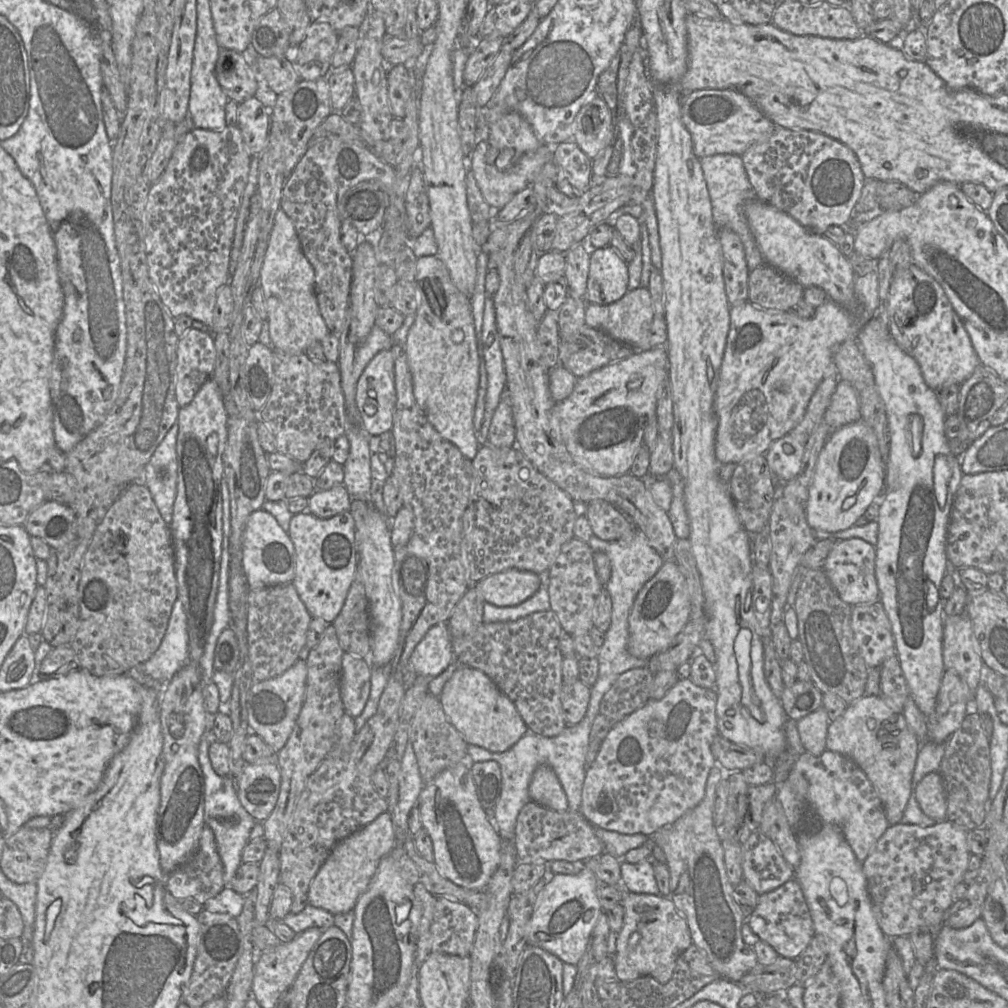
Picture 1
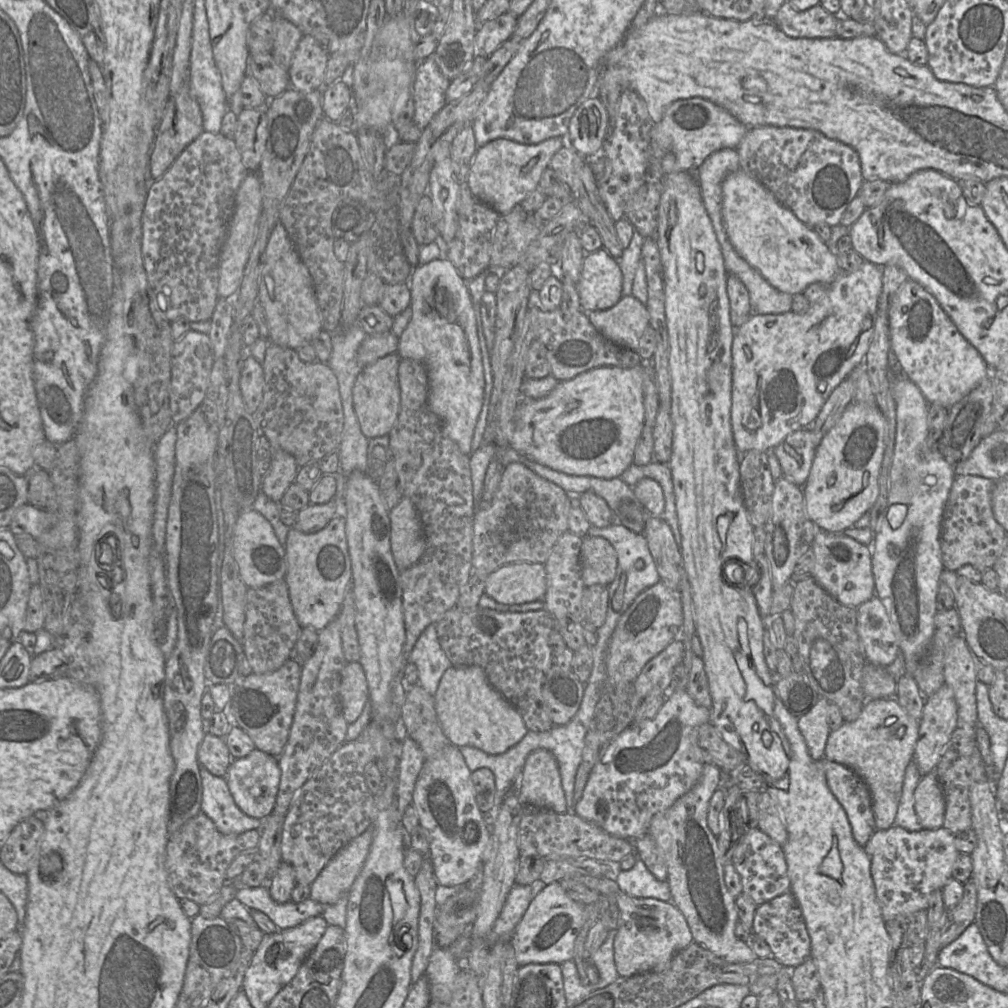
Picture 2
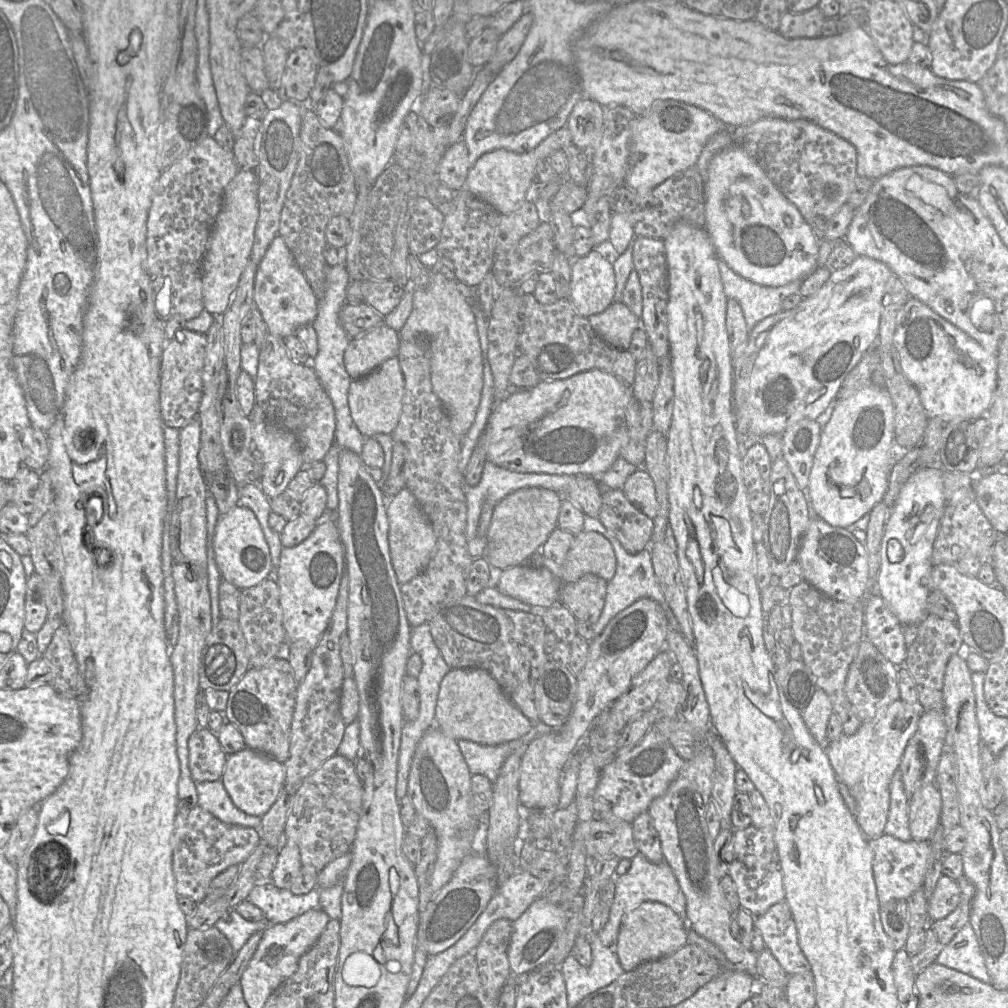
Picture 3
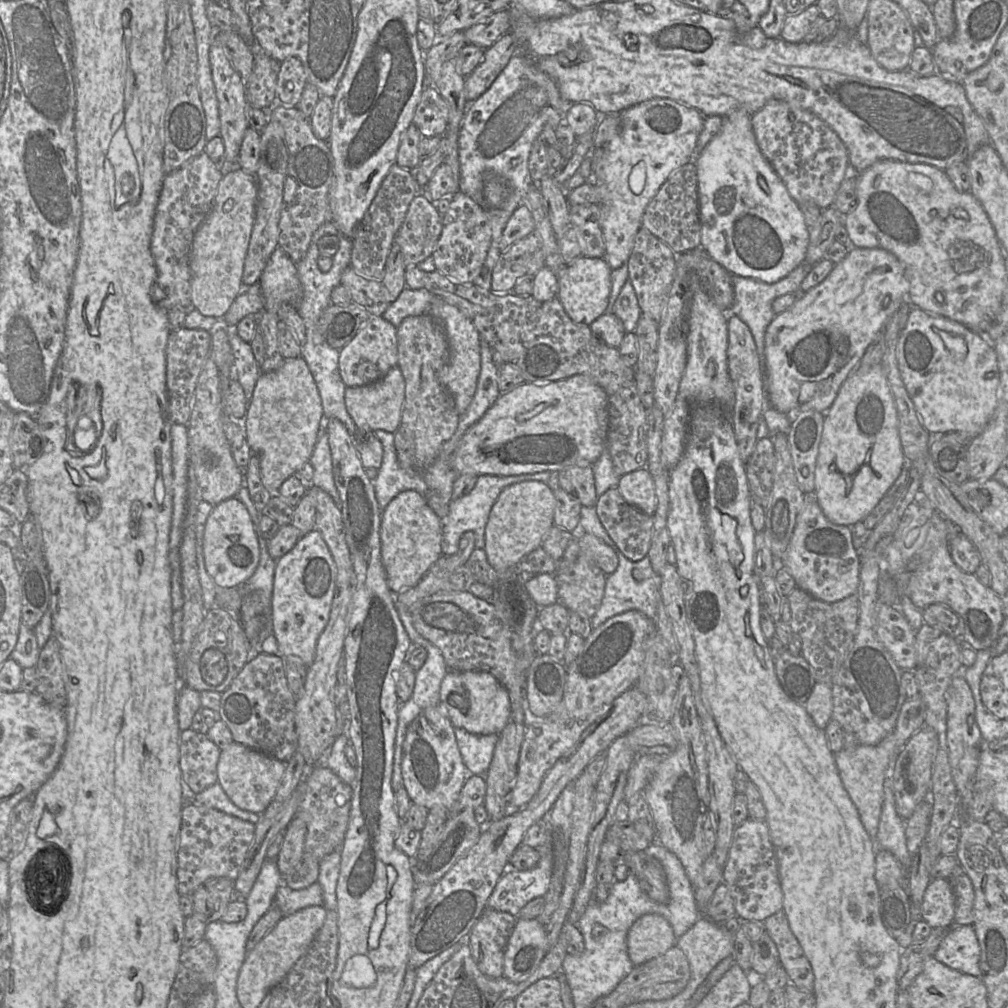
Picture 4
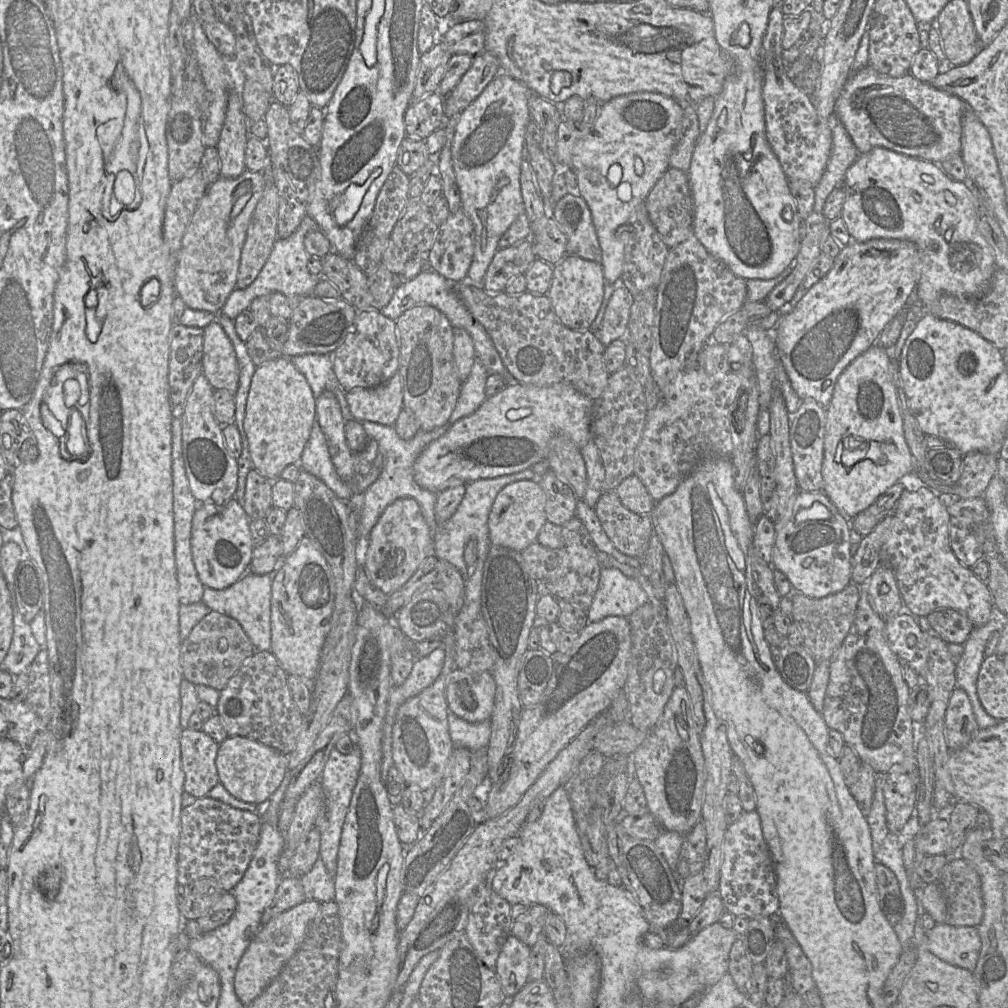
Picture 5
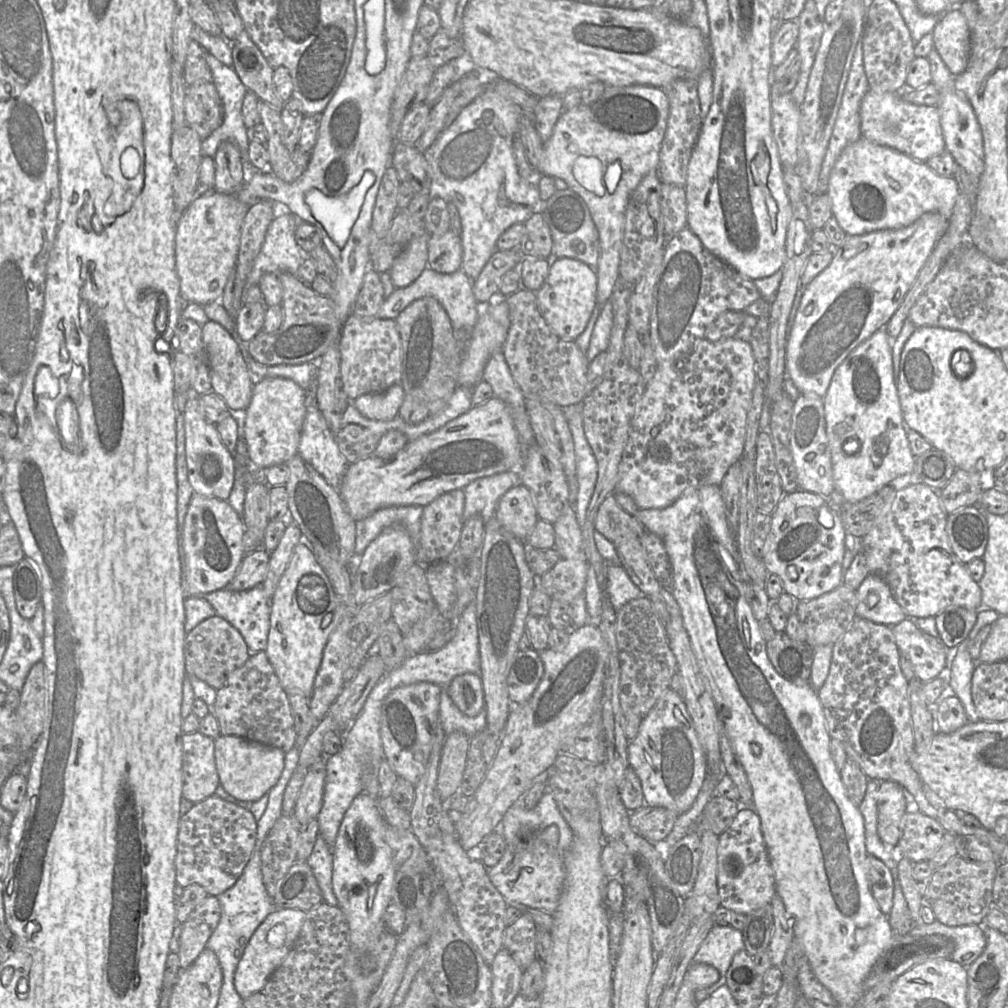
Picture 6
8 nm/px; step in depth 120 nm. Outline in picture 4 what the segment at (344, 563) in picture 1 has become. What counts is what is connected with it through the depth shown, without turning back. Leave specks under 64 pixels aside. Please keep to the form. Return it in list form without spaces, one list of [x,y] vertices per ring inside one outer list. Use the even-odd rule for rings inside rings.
[[[312,529],[295,546],[276,561],[271,599],[271,632],[281,657],[298,656],[308,667],[315,658],[317,640],[326,627],[336,586],[337,568],[320,532]]]

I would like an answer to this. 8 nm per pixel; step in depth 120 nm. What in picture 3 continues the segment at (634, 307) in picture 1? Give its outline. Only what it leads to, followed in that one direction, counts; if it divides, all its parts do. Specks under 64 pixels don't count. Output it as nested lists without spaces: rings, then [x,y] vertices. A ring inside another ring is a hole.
[[[621,301],[612,303],[605,311],[587,319],[594,332],[617,349],[627,350],[633,332],[641,327],[640,319]]]

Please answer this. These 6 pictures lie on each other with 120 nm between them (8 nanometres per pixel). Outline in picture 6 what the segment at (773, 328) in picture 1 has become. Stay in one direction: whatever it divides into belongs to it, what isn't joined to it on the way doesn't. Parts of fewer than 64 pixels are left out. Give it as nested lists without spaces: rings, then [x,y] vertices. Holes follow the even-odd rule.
[[[927,212],[918,218],[914,223],[906,227],[899,229],[881,229],[861,235],[847,235],[843,243],[840,246],[835,247],[834,256],[830,264],[822,272],[820,272],[806,287],[804,287],[804,292],[796,312],[793,325],[789,331],[786,352],[786,371],[792,378],[800,394],[817,394],[823,398],[828,390],[832,376],[838,366],[859,344],[868,339],[877,330],[885,328],[886,324],[902,304],[906,294],[912,287],[919,272],[930,257],[937,242],[945,233],[949,221],[950,219],[947,220],[939,213]]]

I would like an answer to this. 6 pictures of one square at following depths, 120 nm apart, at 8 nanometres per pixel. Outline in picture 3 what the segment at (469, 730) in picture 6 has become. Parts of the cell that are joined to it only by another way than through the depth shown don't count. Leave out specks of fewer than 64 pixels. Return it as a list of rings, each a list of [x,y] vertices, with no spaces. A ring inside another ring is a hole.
[[[540,721],[533,723],[530,731],[522,737],[506,743],[489,746],[465,739],[459,739],[457,743],[470,773],[482,774],[495,783],[502,765],[511,754],[517,753],[521,757],[535,737],[551,732],[553,729]]]

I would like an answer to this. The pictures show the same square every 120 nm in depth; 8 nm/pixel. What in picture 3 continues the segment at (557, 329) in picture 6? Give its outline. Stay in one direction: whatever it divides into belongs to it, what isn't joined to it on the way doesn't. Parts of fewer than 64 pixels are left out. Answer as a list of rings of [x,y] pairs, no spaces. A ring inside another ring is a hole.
[[[596,249],[571,264],[569,301],[585,318],[605,311],[615,292],[613,265]]]

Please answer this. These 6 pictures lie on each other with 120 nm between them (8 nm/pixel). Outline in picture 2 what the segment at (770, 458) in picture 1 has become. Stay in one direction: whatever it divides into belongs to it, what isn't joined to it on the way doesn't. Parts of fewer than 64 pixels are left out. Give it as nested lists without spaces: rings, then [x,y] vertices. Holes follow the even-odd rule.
[[[804,428],[788,435],[773,451],[783,476],[798,486],[804,486],[818,446],[812,441],[812,431]]]

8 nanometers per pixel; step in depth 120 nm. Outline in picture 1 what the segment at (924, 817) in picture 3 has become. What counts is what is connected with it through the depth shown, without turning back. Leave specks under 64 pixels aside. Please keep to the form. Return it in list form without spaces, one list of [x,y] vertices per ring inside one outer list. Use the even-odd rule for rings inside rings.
[[[931,772],[921,779],[915,790],[915,797],[926,816],[936,821],[946,819],[945,789],[938,772]]]

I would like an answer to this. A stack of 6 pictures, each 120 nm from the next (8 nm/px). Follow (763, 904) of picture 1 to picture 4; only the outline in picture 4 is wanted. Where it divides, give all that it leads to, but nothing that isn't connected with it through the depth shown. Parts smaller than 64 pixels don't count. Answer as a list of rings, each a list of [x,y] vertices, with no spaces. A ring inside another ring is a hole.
[[[783,910],[767,917],[763,929],[771,937],[779,954],[779,963],[789,981],[803,991],[814,992],[814,974],[809,960],[792,933]]]

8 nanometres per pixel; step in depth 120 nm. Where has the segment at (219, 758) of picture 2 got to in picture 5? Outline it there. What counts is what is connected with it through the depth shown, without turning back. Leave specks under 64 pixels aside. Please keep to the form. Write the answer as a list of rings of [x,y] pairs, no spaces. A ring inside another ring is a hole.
[[[184,728],[180,748],[184,790],[196,798],[206,797],[219,782],[216,767],[219,744],[203,730]]]

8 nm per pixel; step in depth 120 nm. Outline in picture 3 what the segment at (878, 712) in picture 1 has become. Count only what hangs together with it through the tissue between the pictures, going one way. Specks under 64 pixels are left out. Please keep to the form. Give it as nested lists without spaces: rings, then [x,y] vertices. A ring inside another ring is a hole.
[[[901,700],[888,705],[882,713],[869,722],[862,723],[858,731],[851,736],[842,735],[838,740],[826,744],[826,754],[839,782],[844,783],[856,802],[855,819],[868,839],[884,834],[890,807],[890,783],[898,770],[904,750],[917,730],[921,710]]]

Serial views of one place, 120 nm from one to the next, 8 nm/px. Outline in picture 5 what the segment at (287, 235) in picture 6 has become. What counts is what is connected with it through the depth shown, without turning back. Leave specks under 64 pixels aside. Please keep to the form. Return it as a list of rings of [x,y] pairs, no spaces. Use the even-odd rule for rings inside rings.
[[[306,216],[295,232],[286,239],[277,239],[271,254],[258,274],[257,278],[244,289],[235,289],[224,304],[221,314],[234,320],[242,311],[249,309],[251,302],[261,296],[269,296],[274,292],[280,292],[287,298],[302,297],[313,294],[314,288],[322,276],[312,275],[307,267],[310,256],[304,246],[305,236],[319,230],[315,220]]]

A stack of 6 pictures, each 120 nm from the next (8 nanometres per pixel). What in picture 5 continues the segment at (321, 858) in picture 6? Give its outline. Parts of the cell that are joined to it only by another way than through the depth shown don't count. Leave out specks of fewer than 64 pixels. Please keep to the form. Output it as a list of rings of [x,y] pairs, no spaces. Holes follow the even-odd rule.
[[[320,857],[314,863],[312,869],[300,879],[306,900],[334,901],[334,878],[330,876]]]

